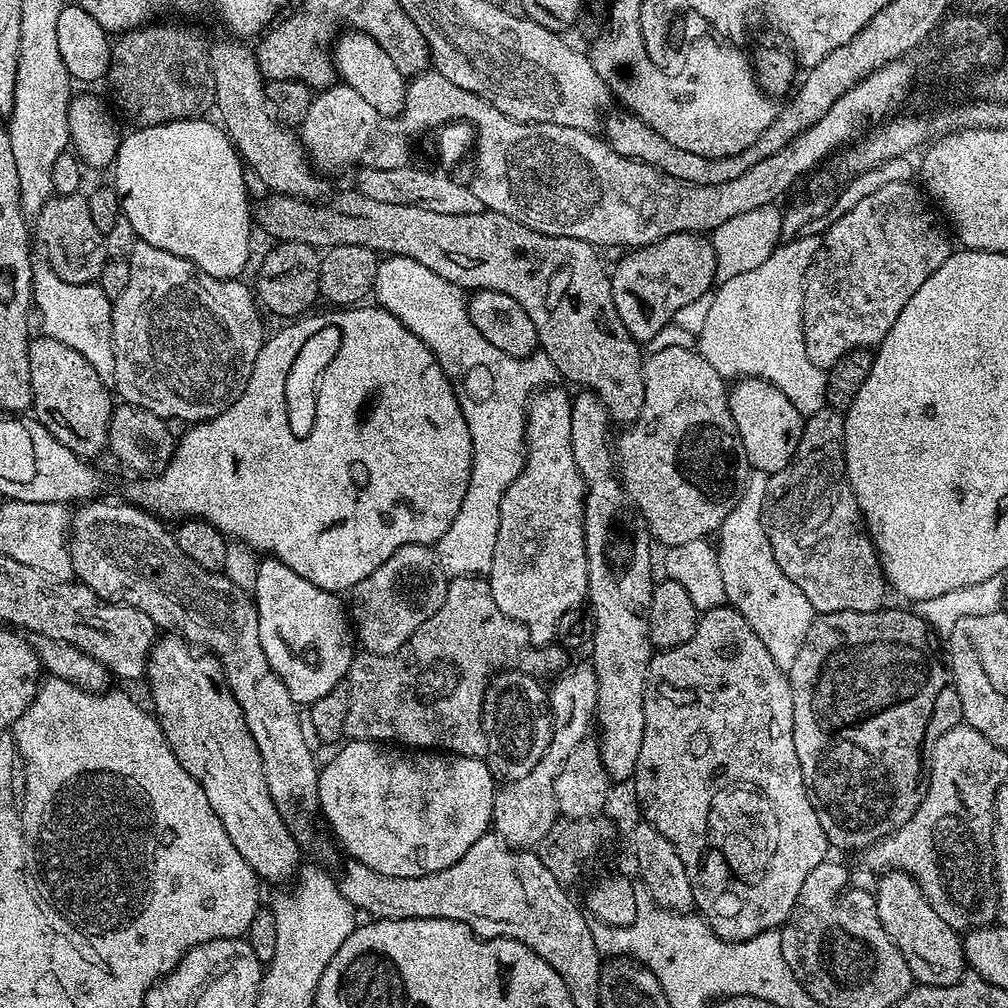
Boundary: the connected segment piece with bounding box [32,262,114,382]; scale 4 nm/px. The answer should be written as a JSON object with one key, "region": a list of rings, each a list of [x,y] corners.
{"region":[[[40,262],[32,269],[32,303],[35,311],[40,311],[43,335],[78,350],[105,382],[111,381],[114,374],[113,301],[100,289],[99,283],[67,284],[59,280],[47,264]]]}

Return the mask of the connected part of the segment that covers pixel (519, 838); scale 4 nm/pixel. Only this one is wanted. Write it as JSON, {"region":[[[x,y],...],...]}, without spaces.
{"region":[[[576,708],[576,716],[572,716],[572,724],[560,732],[560,737],[553,736],[552,743],[548,745],[546,754],[526,774],[517,780],[507,781],[497,791],[496,801],[492,807],[492,824],[495,835],[500,836],[510,847],[521,850],[532,850],[540,845],[542,838],[546,838],[546,830],[554,826],[558,819],[556,807],[556,795],[554,794],[554,782],[560,773],[560,766],[570,753],[568,752],[568,740],[576,740],[580,736],[580,728],[584,728],[584,716],[580,716],[580,708]]]}

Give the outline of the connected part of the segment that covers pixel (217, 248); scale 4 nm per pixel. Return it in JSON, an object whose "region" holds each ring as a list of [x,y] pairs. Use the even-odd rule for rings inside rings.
{"region":[[[193,118],[132,130],[129,136],[121,139],[117,150],[114,191],[120,201],[121,213],[130,218],[130,226],[134,226],[143,243],[158,246],[158,250],[166,250],[178,258],[186,258],[214,278],[235,280],[248,264],[246,168],[223,127],[213,124],[208,118]]]}

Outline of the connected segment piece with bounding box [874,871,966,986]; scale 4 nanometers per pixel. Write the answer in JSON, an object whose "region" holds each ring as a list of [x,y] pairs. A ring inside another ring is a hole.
{"region":[[[886,872],[879,877],[880,885],[874,888],[878,918],[898,946],[906,966],[910,966],[912,979],[916,984],[950,986],[966,974],[966,961],[961,933],[946,926],[938,918],[938,910],[922,894],[918,882],[904,872]]]}

